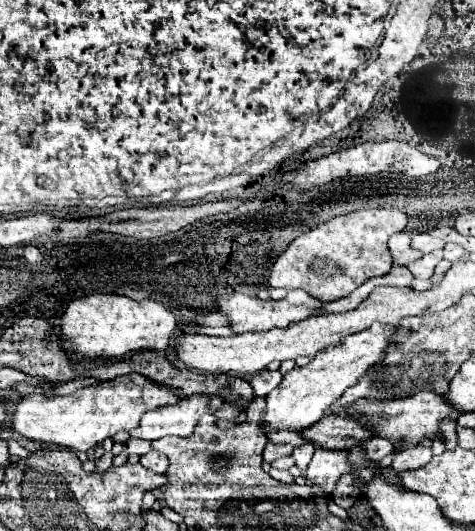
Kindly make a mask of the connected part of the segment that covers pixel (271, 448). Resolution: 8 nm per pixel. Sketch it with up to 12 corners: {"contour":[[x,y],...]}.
{"contour":[[266,443],[266,461],[290,455],[292,445]]}

